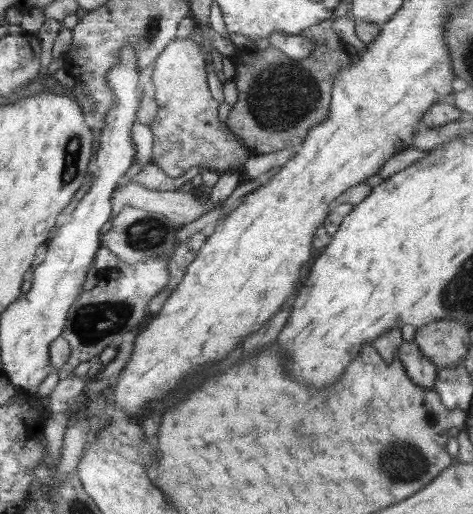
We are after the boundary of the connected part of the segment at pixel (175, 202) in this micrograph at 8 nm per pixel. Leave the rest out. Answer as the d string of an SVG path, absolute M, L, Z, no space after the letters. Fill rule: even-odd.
M124 180L112 192L111 215L118 215L127 205L147 212L160 213L170 218L176 225L185 225L221 206L222 201L200 201L198 192L158 191L144 185Z

